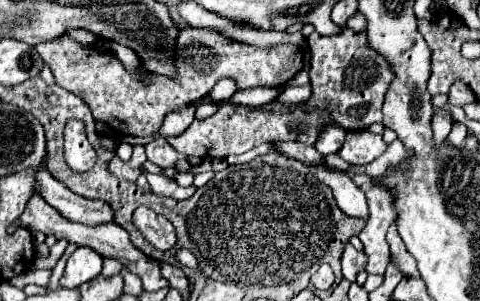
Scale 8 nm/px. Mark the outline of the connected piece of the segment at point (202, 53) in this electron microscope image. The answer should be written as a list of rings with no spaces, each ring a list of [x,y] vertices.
[[[189,27],[179,31],[175,77],[165,77],[149,71],[139,63],[137,71],[127,71],[117,55],[109,51],[97,51],[93,45],[81,45],[67,33],[57,39],[39,43],[39,55],[51,67],[59,87],[81,97],[95,119],[111,125],[113,129],[147,137],[159,131],[169,111],[177,111],[185,105],[193,105],[207,97],[213,85],[221,79],[233,79],[239,89],[253,87],[281,87],[303,67],[303,53],[293,45],[275,45],[269,49],[251,47],[241,41],[233,41],[215,29]]]

